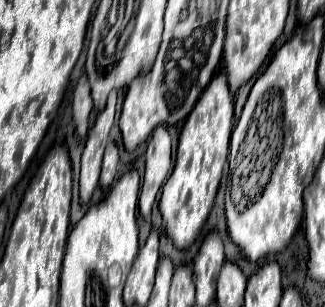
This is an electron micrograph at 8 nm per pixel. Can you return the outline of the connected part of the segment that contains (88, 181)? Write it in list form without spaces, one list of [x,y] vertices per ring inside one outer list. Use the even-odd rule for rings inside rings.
[[[110,91],[108,103],[104,111],[98,115],[84,153],[82,153],[82,163],[80,163],[80,199],[82,203],[88,203],[92,191],[98,185],[98,175],[100,175],[100,165],[102,165],[102,153],[108,143],[108,133],[114,121],[114,111],[116,111],[116,91]]]

